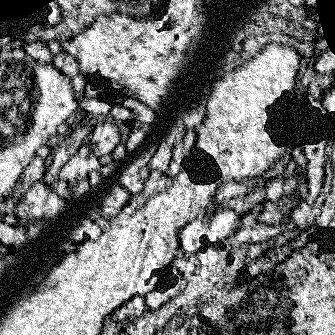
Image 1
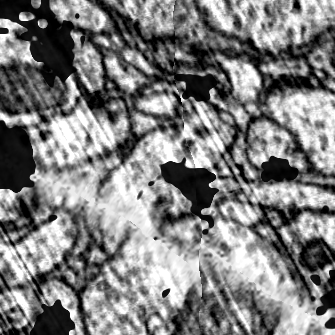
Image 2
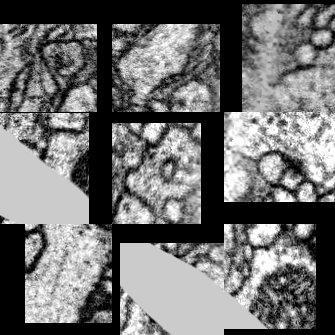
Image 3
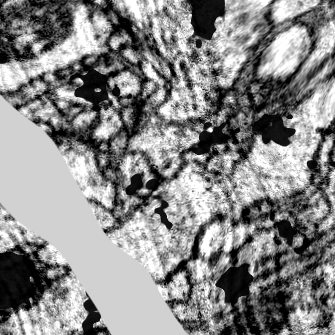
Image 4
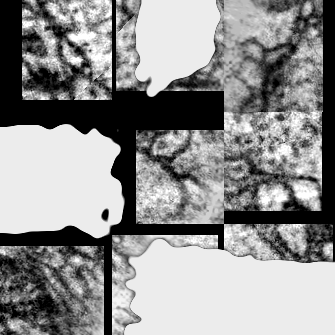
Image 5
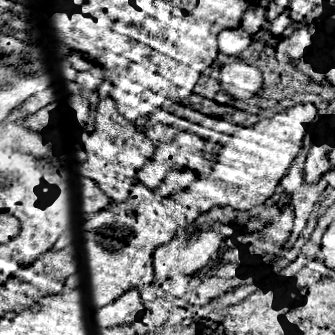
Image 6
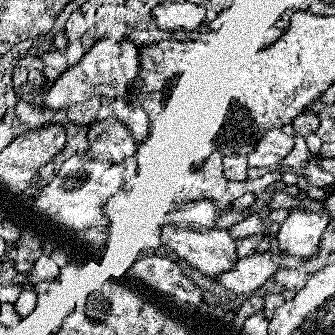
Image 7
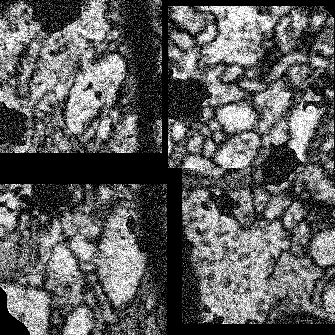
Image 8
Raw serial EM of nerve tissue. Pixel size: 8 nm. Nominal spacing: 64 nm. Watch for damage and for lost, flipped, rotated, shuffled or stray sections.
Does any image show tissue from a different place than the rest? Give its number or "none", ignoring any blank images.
2

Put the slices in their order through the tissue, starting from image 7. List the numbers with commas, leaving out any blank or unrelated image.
7, 8, 3, 6, 1, 4, 5

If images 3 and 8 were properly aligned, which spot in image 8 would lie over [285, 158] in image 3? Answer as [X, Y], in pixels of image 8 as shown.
[239, 214]

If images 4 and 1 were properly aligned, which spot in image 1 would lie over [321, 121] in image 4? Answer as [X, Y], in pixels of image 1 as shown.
[282, 72]

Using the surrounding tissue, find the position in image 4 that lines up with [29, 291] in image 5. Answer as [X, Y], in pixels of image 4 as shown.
[257, 314]

